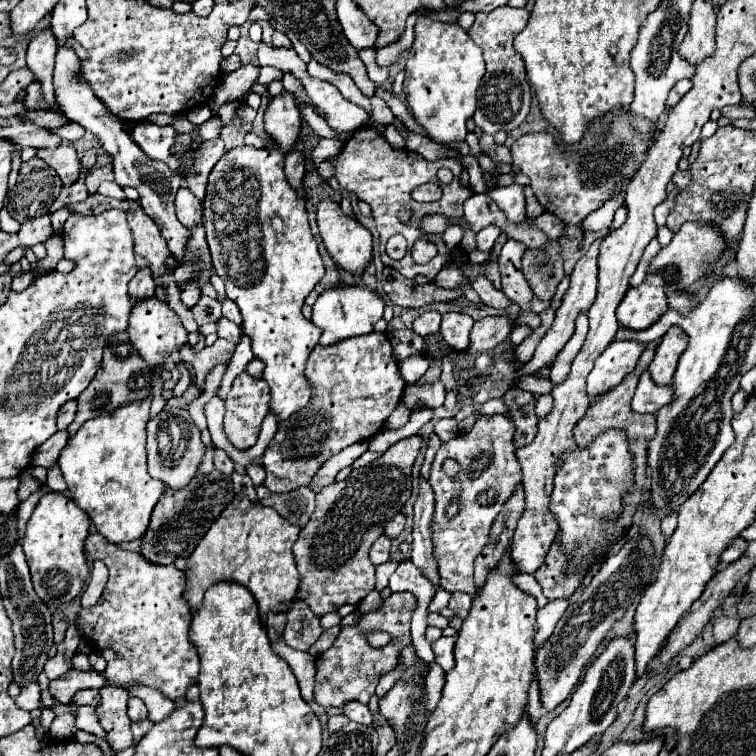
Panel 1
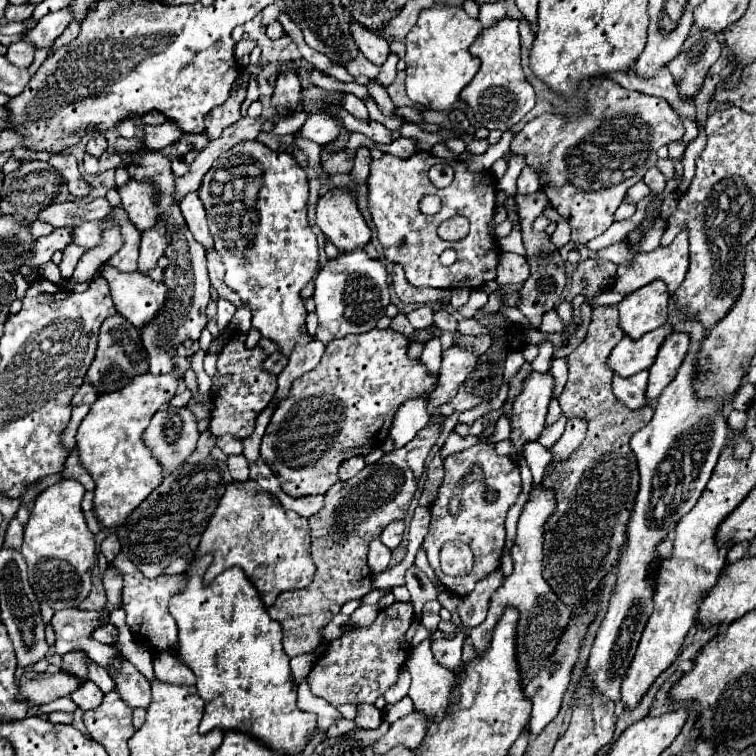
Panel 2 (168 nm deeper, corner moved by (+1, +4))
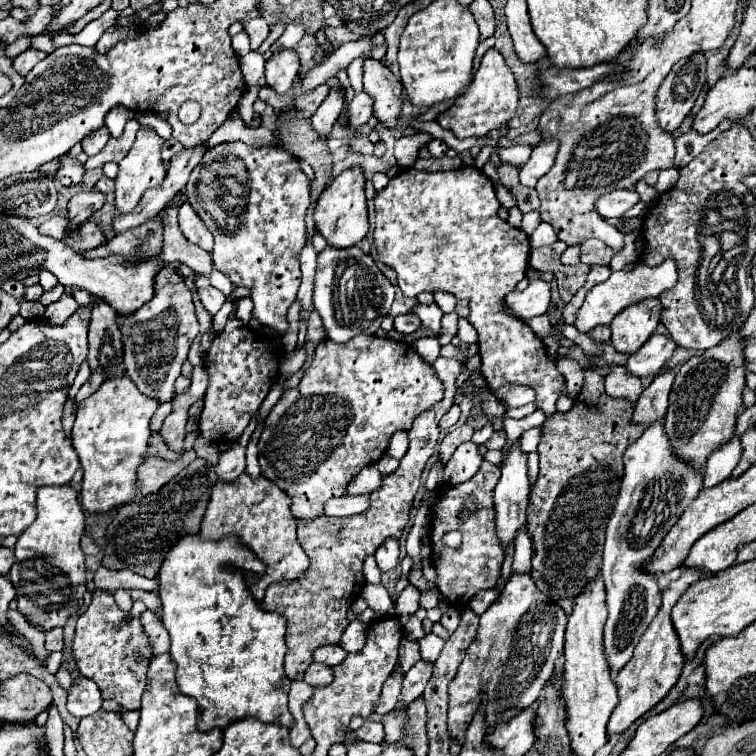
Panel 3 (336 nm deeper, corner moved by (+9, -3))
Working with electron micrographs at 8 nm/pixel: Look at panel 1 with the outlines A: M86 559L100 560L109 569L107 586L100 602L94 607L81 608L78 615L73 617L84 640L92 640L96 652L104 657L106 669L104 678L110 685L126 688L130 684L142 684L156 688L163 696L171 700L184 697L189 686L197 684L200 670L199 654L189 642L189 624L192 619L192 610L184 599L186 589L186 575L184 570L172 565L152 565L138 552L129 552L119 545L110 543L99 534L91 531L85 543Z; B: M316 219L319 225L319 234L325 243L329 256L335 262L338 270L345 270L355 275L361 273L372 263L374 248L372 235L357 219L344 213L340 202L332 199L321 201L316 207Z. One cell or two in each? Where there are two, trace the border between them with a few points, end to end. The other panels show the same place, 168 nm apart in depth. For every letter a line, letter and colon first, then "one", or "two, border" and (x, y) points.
A: one
B: one

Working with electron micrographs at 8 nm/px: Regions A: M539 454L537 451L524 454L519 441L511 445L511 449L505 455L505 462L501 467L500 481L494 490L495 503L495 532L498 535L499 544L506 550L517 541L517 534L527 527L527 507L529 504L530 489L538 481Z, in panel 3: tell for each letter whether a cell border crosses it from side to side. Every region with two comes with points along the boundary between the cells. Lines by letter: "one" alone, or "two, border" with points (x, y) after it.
A: two, border (527, 455), (526, 471), (530, 488)

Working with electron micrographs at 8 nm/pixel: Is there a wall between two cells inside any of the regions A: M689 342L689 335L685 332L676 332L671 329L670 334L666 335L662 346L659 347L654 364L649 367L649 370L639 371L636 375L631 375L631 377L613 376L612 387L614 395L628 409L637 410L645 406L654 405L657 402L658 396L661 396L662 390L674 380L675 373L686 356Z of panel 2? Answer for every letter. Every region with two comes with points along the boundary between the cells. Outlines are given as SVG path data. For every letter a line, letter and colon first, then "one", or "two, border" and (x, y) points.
A: two, border (649, 370), (645, 396), (652, 404)

